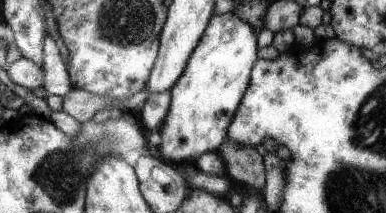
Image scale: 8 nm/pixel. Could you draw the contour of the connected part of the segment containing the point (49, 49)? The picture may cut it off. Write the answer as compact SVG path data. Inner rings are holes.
M46 34L43 39L43 62L41 67L43 73L42 88L46 91L46 96L55 95L60 99L71 90L67 70L64 67L60 52L54 40Z

